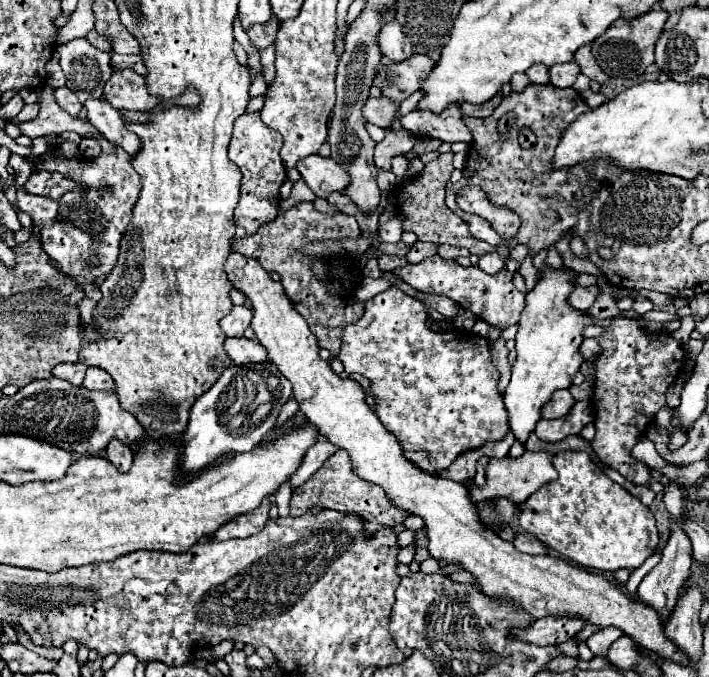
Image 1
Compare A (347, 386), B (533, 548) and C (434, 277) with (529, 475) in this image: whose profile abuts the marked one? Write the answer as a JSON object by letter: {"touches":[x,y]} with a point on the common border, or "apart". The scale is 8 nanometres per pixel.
{"A":{"touches":[470,495]},"B":"apart","C":"apart"}

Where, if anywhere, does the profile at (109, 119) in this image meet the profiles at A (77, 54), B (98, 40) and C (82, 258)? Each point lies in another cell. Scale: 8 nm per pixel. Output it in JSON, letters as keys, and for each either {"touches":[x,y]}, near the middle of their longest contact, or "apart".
{"A":{"touches":[92,98]},"B":"apart","C":{"touches":[124,149]}}

